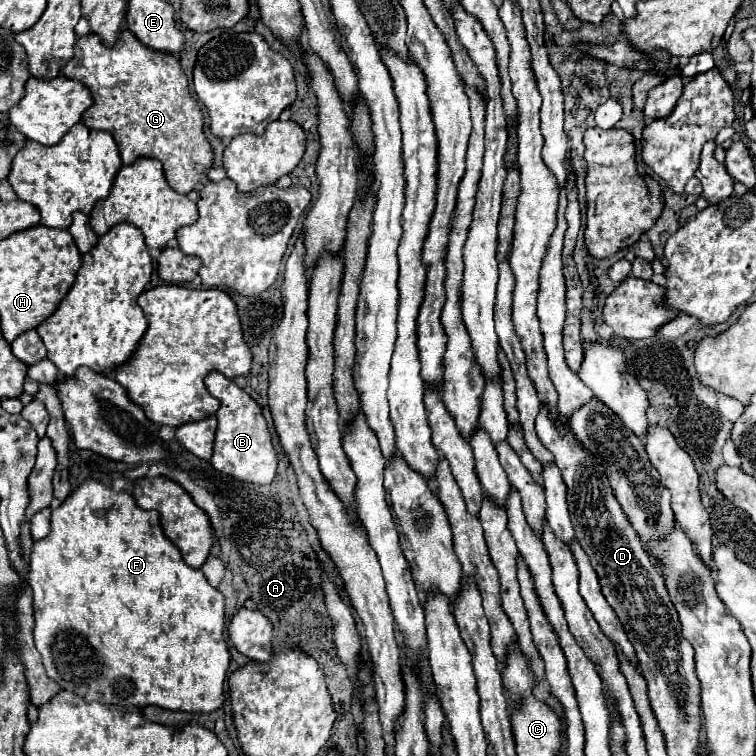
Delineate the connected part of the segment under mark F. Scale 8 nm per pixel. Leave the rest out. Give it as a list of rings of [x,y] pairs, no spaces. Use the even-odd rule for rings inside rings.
[[[86,480],[82,486],[78,486],[66,500],[60,508],[52,510],[52,532],[48,538],[44,540],[38,540],[34,542],[32,546],[32,554],[30,554],[30,574],[28,574],[28,586],[32,588],[32,594],[34,594],[34,618],[36,618],[36,626],[34,626],[34,642],[36,642],[36,648],[40,650],[42,654],[42,660],[44,660],[44,666],[46,666],[46,674],[58,682],[64,690],[70,690],[74,692],[76,696],[84,698],[86,702],[102,702],[102,704],[114,704],[114,706],[136,706],[136,708],[144,708],[144,706],[158,706],[158,708],[164,708],[164,710],[182,710],[182,712],[194,712],[194,714],[212,714],[216,710],[222,708],[224,704],[224,680],[226,680],[226,672],[228,672],[228,666],[230,666],[230,652],[228,652],[228,644],[226,644],[226,636],[224,636],[224,630],[226,630],[226,622],[224,622],[224,596],[208,584],[206,576],[202,574],[202,570],[194,570],[190,568],[184,560],[182,560],[182,554],[176,550],[176,546],[172,546],[172,542],[168,542],[168,538],[164,538],[164,532],[160,530],[160,516],[154,512],[154,510],[142,510],[136,500],[126,494],[126,492],[120,492],[116,494],[114,490],[106,488],[102,482],[96,482],[96,480]]]

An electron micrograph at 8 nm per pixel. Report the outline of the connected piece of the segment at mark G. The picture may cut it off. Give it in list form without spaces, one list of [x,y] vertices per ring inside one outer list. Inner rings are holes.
[[[124,30],[116,42],[116,46],[106,48],[96,34],[88,34],[78,38],[74,46],[74,58],[62,68],[62,74],[82,82],[94,96],[94,106],[88,108],[82,116],[84,124],[94,130],[106,130],[114,136],[120,148],[120,156],[124,166],[134,164],[138,158],[156,158],[164,166],[164,176],[172,190],[178,194],[192,192],[206,176],[206,170],[212,168],[214,152],[210,142],[204,136],[204,116],[198,102],[190,96],[188,78],[180,68],[180,62],[170,54],[152,54],[152,50],[144,50],[128,30]]]

